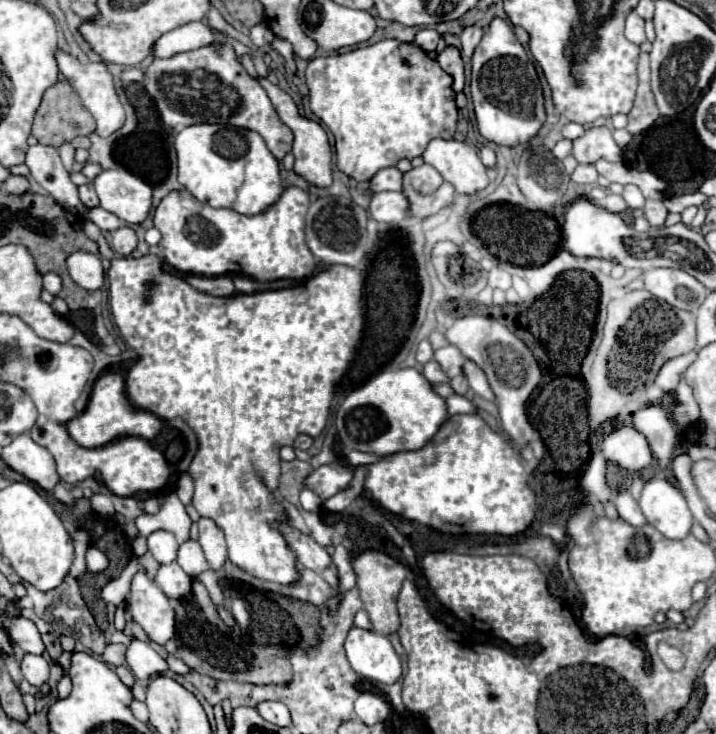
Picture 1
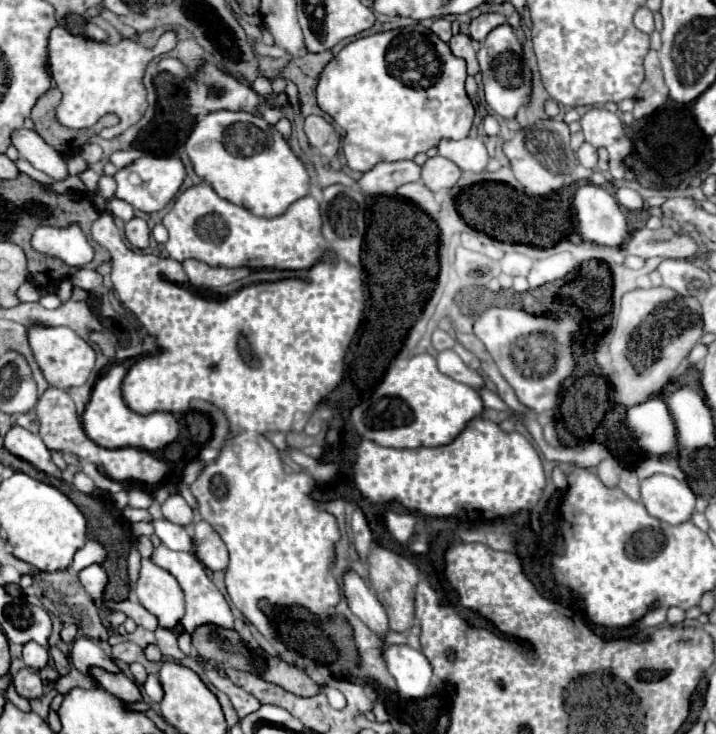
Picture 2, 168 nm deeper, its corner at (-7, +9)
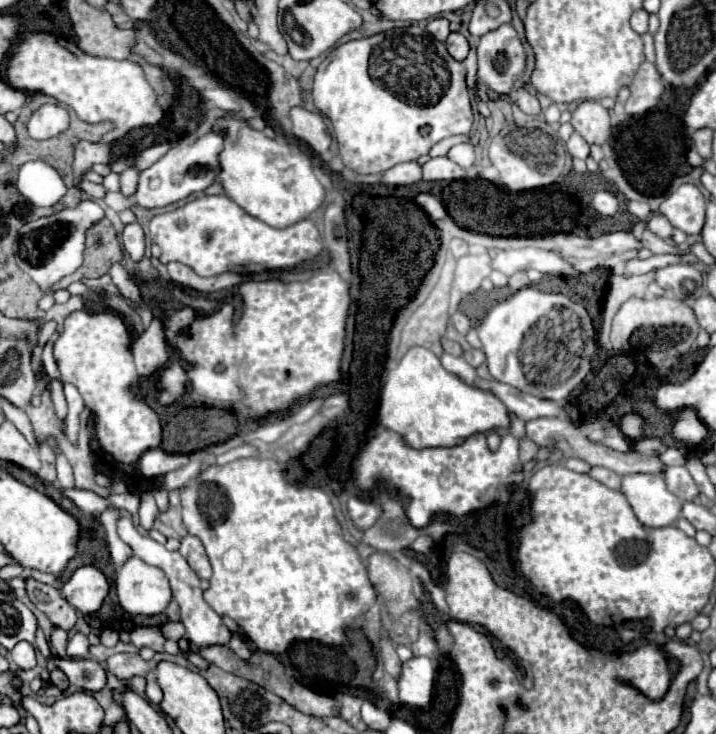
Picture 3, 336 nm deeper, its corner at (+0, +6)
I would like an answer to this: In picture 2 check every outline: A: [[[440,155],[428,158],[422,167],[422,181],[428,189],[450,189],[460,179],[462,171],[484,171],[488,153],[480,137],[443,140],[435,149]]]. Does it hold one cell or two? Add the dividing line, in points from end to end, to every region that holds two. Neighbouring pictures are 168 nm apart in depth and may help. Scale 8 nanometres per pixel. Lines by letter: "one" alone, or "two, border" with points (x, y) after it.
A: two, border (440, 156), (446, 156), (461, 171)

